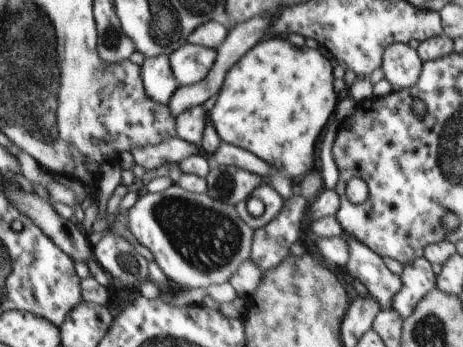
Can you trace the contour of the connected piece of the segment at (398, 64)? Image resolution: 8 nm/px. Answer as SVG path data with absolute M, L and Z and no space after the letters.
M393 43L384 51L380 67L384 78L395 90L399 90L418 83L423 63L417 50L407 43Z

